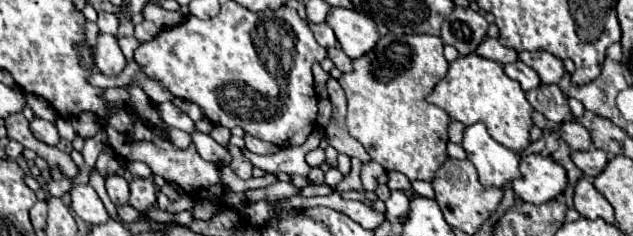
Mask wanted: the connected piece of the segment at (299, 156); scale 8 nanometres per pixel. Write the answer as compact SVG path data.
M318 127L308 139L304 145L300 147L284 147L280 149L278 153L272 153L272 155L257 155L254 154L248 149L243 148L241 152L244 153L246 159L250 159L256 167L264 169L266 173L288 173L288 175L302 175L306 177L310 173L310 165L306 163L306 153L316 149L320 139L324 137L324 131Z

